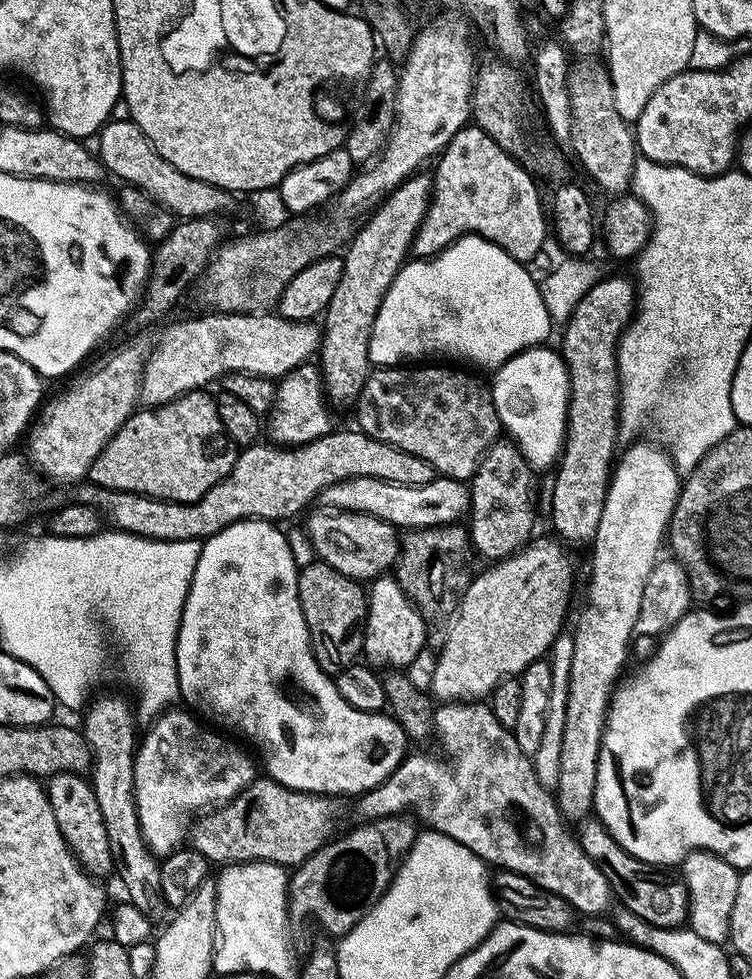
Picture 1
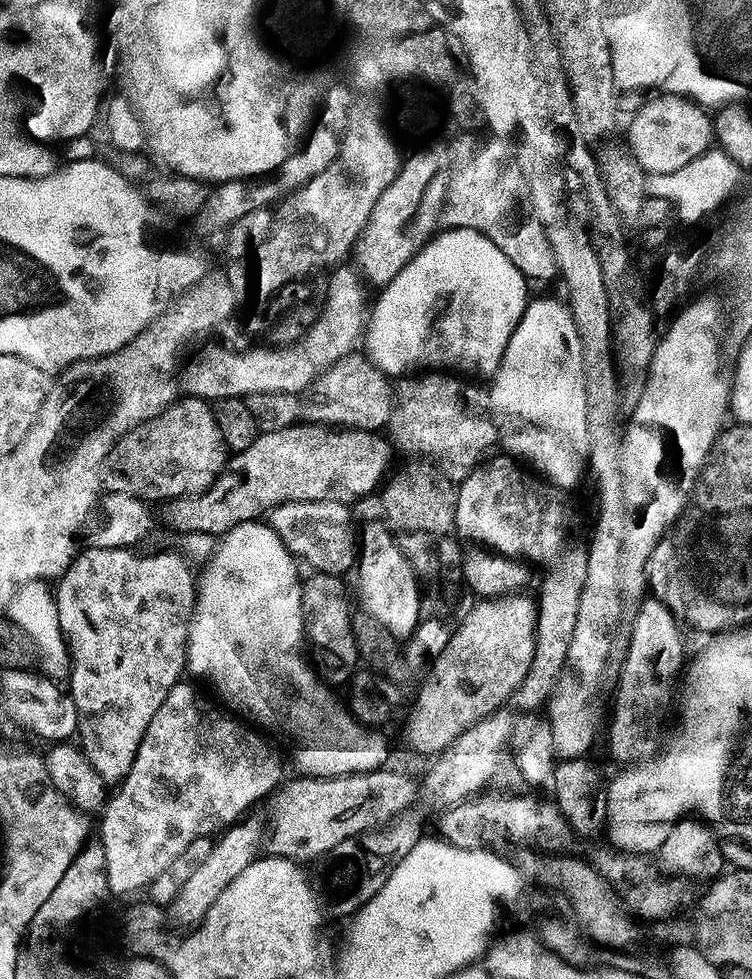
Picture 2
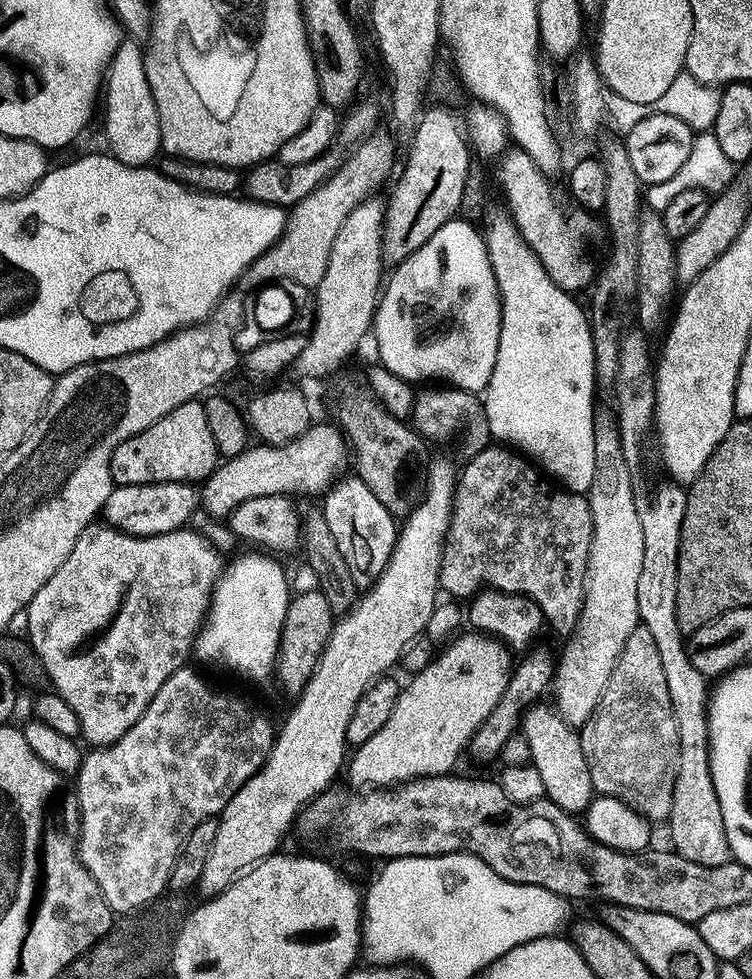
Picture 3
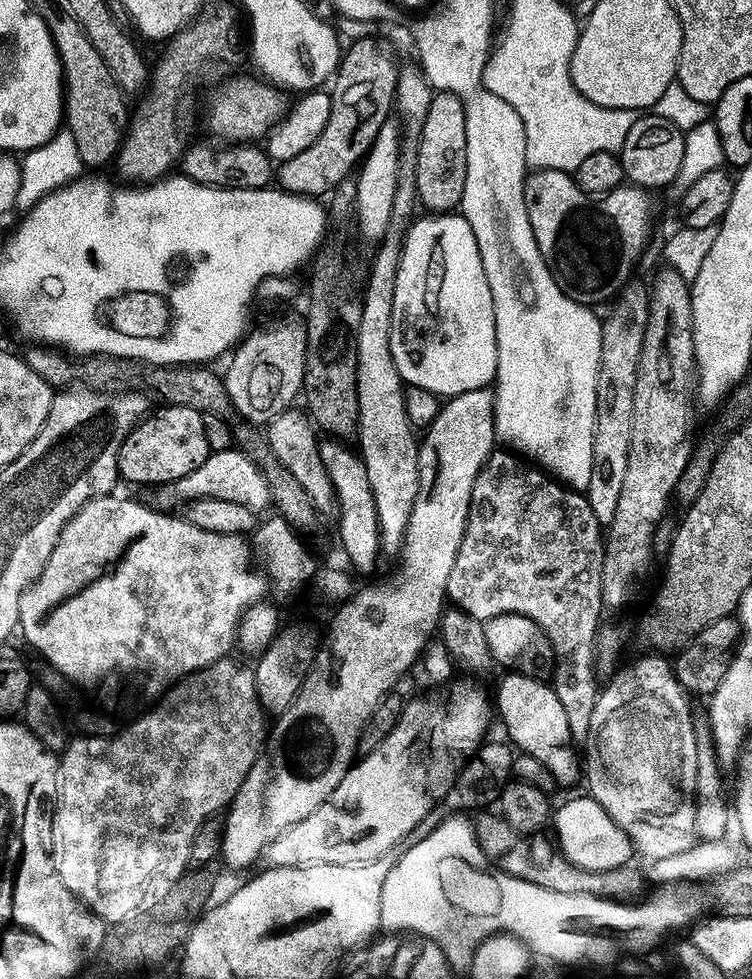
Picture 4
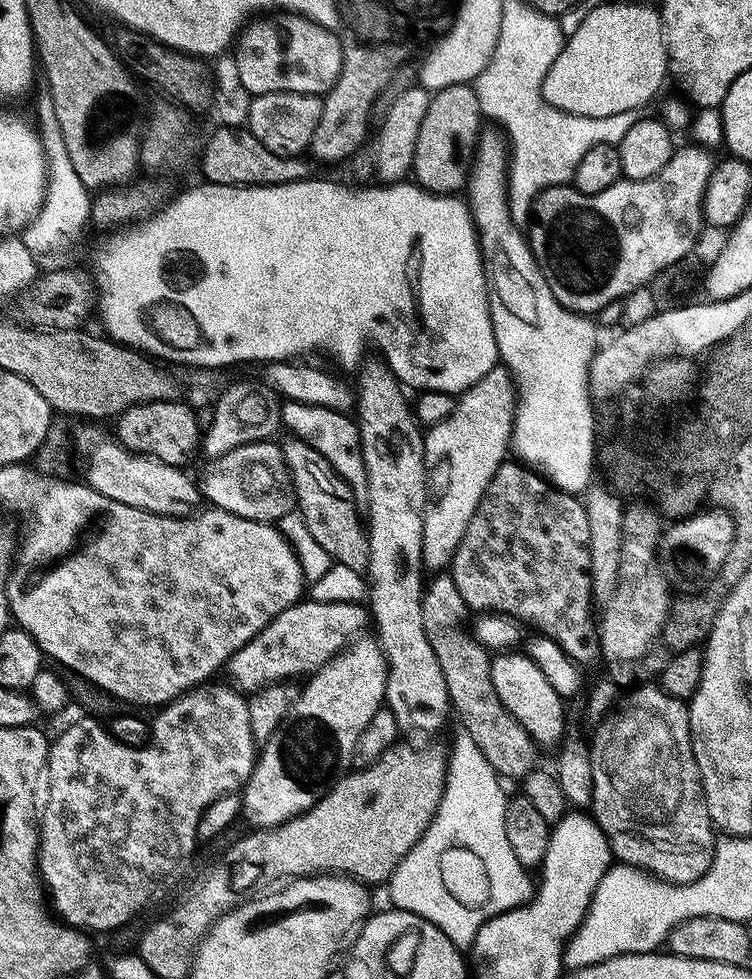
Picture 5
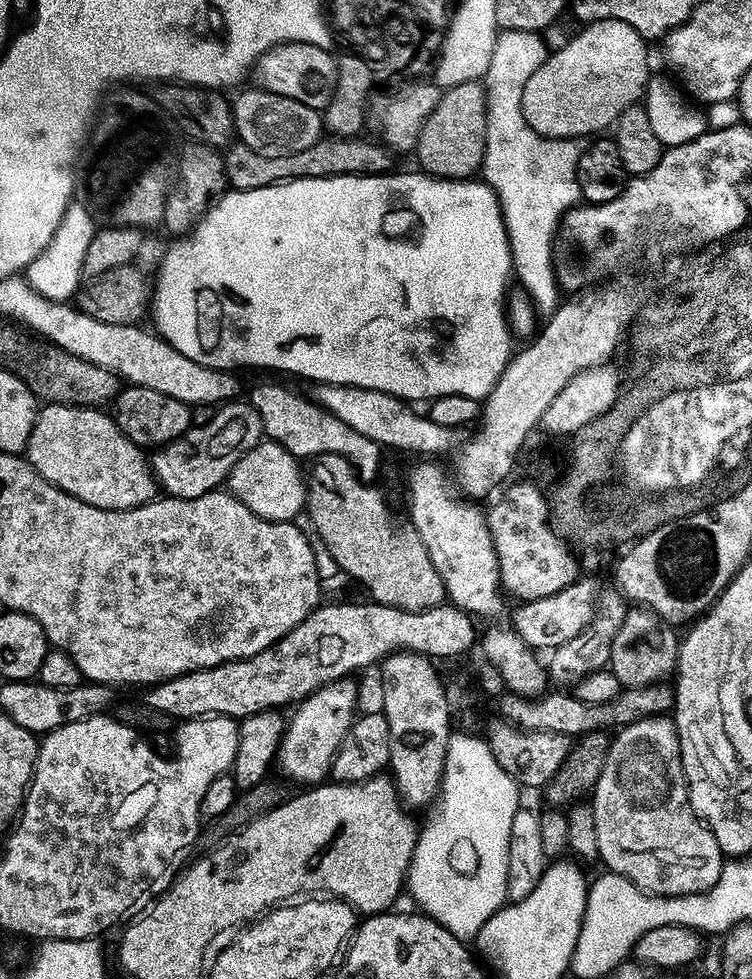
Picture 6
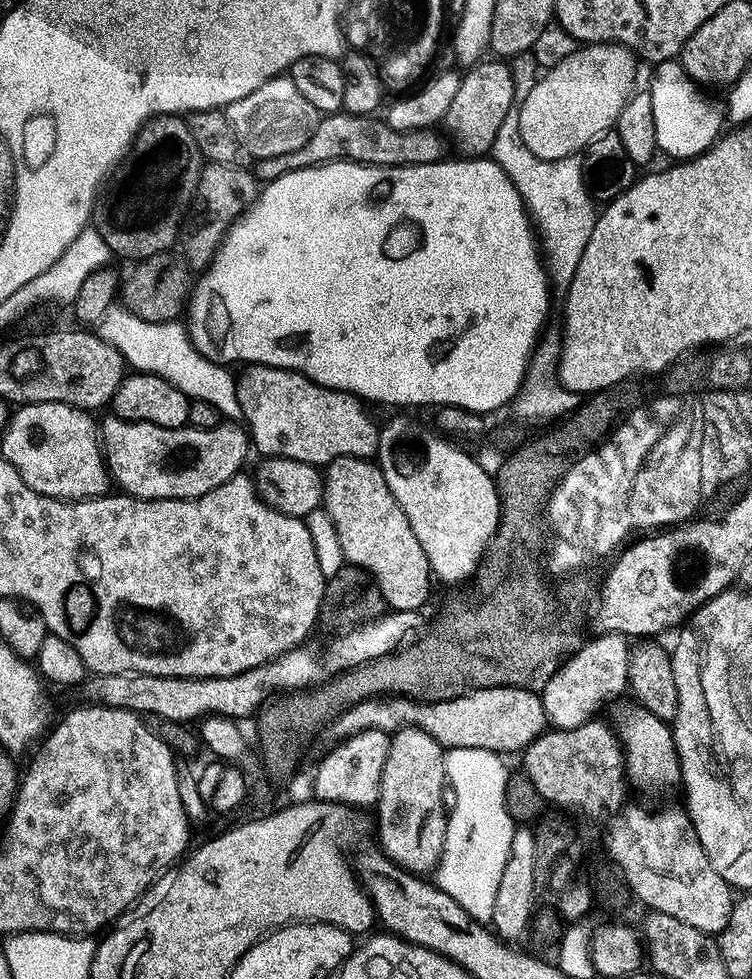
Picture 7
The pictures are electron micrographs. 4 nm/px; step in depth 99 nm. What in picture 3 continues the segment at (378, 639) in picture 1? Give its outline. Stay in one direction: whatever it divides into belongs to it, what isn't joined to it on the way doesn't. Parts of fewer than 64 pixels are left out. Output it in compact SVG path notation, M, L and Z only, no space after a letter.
M346 476L333 483L323 500L325 520L338 542L338 549L344 557L354 584L360 590L371 588L384 572L392 547L396 545L398 524L395 524L395 515L389 512L367 484L357 476Z

